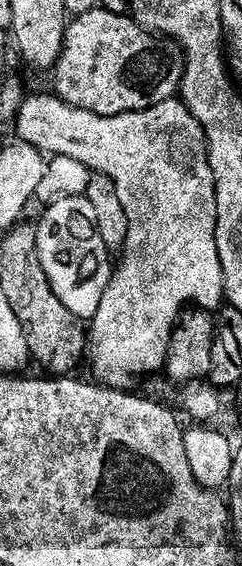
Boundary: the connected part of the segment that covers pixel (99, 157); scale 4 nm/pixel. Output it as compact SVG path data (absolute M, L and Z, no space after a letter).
M54 94L49 96L27 95L22 101L22 109L16 117L18 124L17 139L24 144L30 144L43 154L51 157L67 156L76 162L80 162L85 168L90 169L91 173L107 176L116 182L116 194L120 194L120 202L124 206L124 214L128 214L128 242L123 246L120 253L122 265L113 269L108 286L100 298L100 310L96 310L94 319L88 324L88 364L94 367L93 379L97 383L119 390L129 389L130 383L137 378L138 372L159 372L166 367L166 351L170 334L174 329L174 323L178 316L185 309L193 306L203 310L218 310L223 307L226 291L224 290L224 276L220 266L220 256L216 250L216 186L214 175L210 169L210 154L206 146L206 131L196 122L196 118L188 110L188 106L182 103L181 99L175 98L165 100L148 110L139 112L125 112L119 116L101 116L92 114L88 110L80 110L76 106L66 104Z

